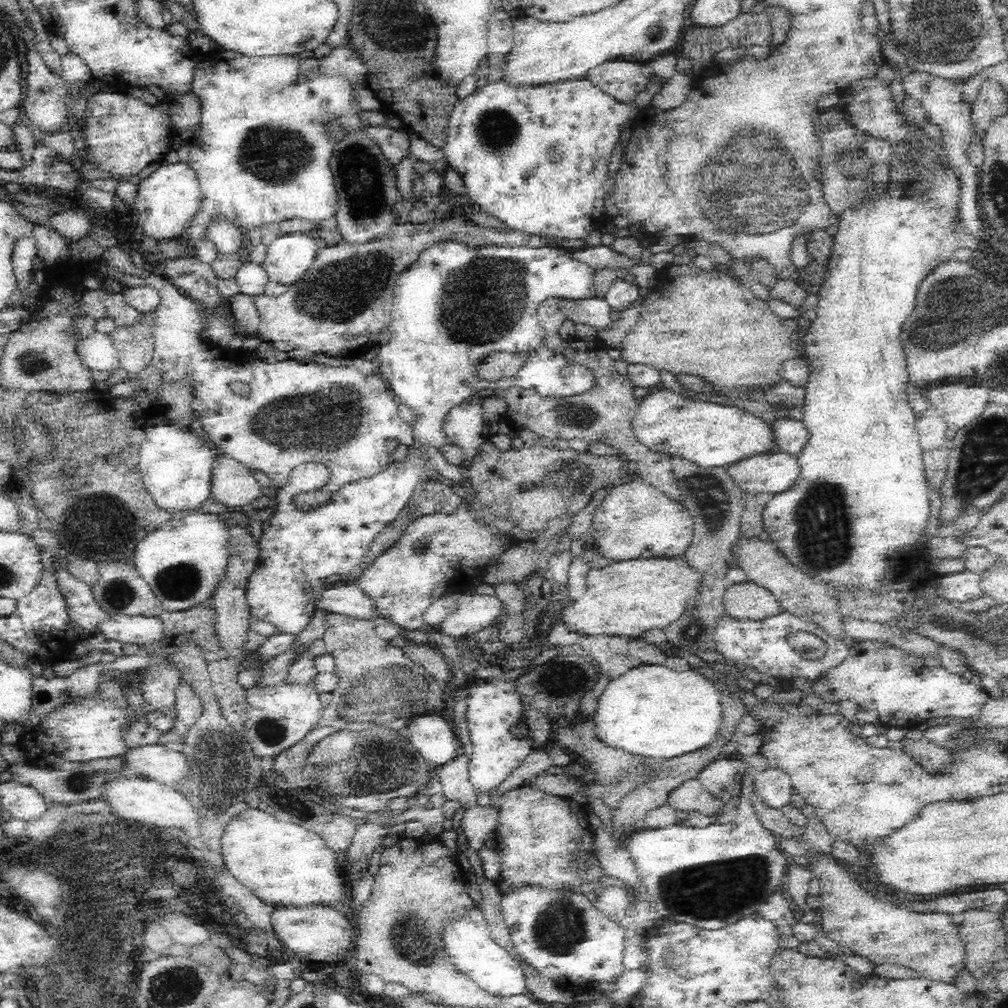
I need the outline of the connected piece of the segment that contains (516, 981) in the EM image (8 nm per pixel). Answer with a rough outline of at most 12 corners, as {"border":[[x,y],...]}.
{"border":[[479,907],[444,934],[446,954],[488,994],[526,995],[521,961]]}

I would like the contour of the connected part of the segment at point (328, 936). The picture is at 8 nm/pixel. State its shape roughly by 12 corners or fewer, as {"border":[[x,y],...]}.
{"border":[[330,904],[274,905],[278,942],[298,960],[349,955],[350,922]]}

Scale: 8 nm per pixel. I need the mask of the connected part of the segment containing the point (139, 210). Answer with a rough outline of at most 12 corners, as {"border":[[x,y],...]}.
{"border":[[162,163],[122,212],[144,236],[188,234],[202,209],[189,165]]}

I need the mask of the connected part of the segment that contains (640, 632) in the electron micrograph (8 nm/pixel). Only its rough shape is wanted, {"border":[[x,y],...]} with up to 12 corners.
{"border":[[684,558],[620,561],[563,597],[589,638],[662,630],[696,594]]}

